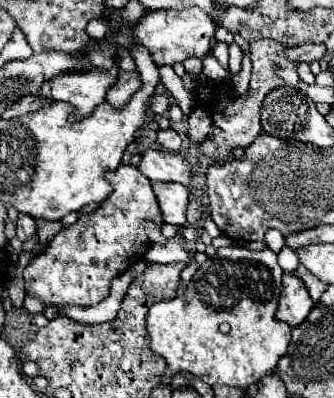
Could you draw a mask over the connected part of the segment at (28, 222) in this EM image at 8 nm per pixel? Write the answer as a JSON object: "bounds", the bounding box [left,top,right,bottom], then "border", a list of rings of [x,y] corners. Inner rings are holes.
{"bounds":[16,215,36,243],"border":[[[20,215],[20,217],[18,217],[18,223],[16,223],[16,233],[18,233],[18,239],[20,239],[22,243],[28,241],[28,239],[32,239],[34,233],[36,233],[36,223],[34,223],[34,219],[30,219],[28,215]]]}

